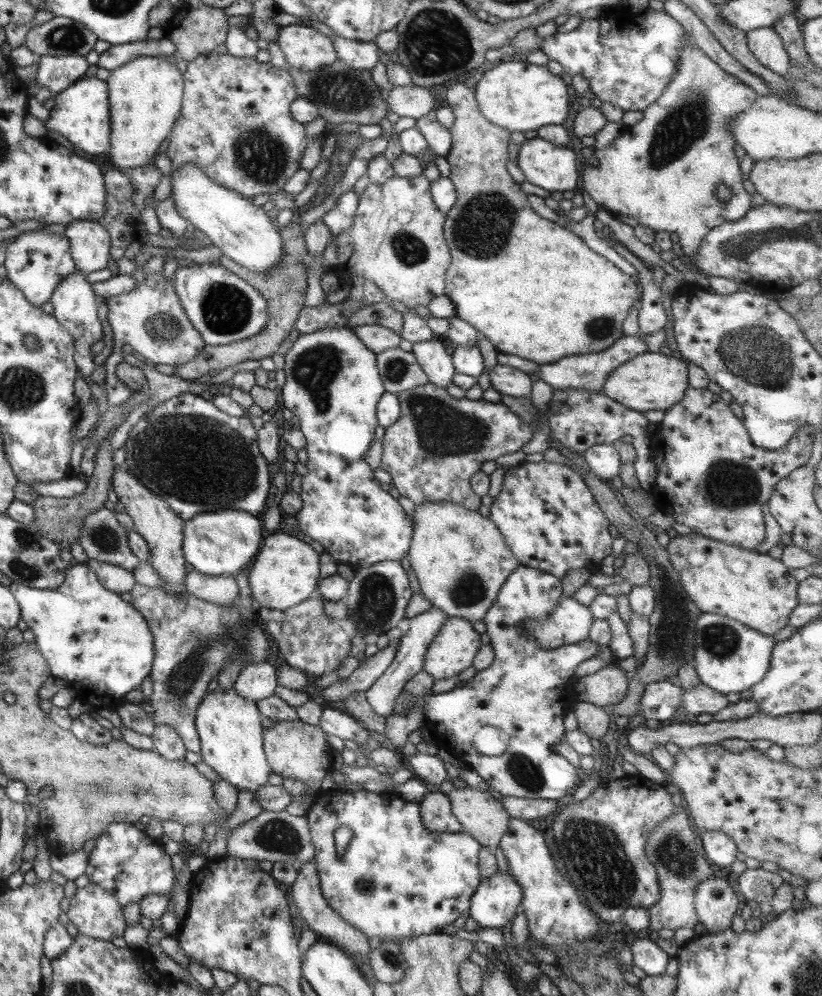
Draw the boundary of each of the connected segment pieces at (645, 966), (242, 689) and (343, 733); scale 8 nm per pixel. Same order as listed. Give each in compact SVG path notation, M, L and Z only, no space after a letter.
M654 937L637 939L629 948L633 968L640 968L646 975L662 975L665 972L670 956L657 947Z
M274 662L246 664L239 672L233 689L248 701L259 701L274 694L277 686Z
M328 706L323 708L317 726L325 735L337 736L341 740L353 740L357 745L367 743L370 738L359 722Z

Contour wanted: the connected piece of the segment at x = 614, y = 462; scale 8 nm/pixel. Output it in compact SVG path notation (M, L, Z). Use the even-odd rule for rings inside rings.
M595 444L587 448L583 455L589 470L599 479L609 480L619 474L620 458L612 445Z

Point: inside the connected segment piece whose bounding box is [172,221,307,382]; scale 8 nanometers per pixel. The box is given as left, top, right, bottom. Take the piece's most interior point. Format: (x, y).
(283, 287)

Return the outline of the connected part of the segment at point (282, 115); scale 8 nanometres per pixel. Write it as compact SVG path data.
M215 51L199 55L191 62L187 63L185 73L182 74L183 95L180 105L179 117L176 118L174 126L170 131L169 147L165 154L171 163L173 171L179 171L184 165L194 165L205 176L208 177L215 185L225 186L229 190L235 190L247 198L255 194L271 194L283 189L284 183L300 168L300 159L307 147L308 141L304 136L304 124L297 123L291 119L289 108L292 100L297 97L295 84L285 68L279 68L271 65L269 62L259 63L254 57L235 57L229 53L221 54Z

